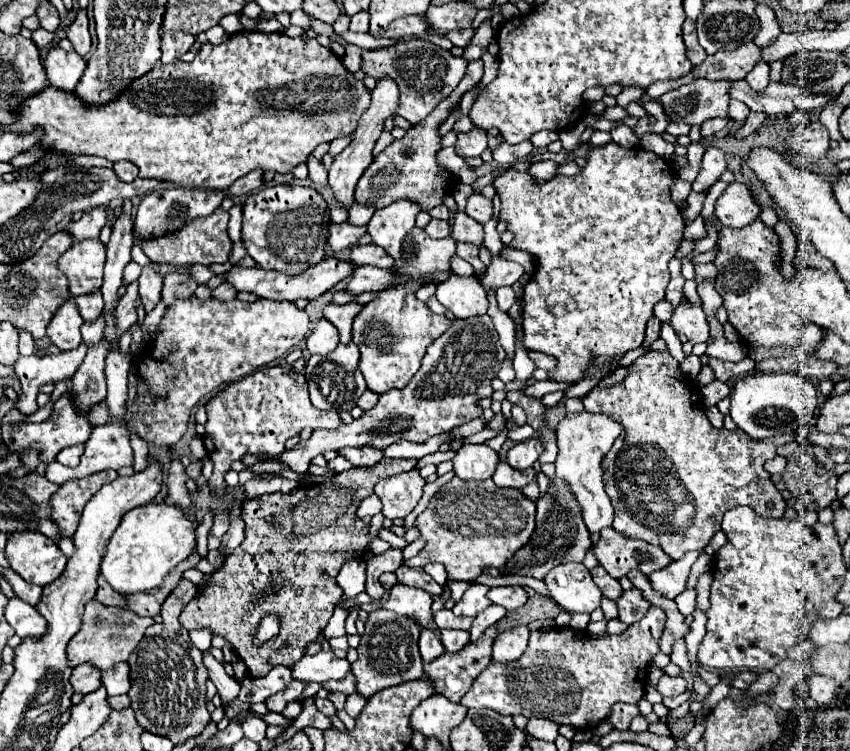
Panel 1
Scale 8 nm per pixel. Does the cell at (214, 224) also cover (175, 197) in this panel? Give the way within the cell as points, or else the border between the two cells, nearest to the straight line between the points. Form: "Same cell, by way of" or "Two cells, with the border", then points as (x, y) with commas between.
Two cells, with the border (136, 240), (157, 238), (158, 236), (171, 234), (184, 226), (186, 222), (190, 222), (194, 218), (209, 216), (214, 213), (214, 210), (221, 207)

